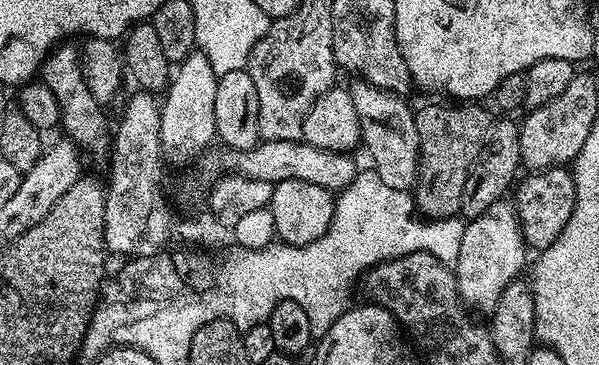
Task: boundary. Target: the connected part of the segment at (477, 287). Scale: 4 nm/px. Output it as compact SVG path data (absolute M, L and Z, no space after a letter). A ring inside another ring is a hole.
M504 198L493 202L485 214L476 220L467 220L461 234L461 254L457 254L454 266L455 281L459 297L468 309L490 313L497 306L497 298L501 298L505 286L520 279L523 267L526 269L529 249L523 243L523 231L519 225L519 216L515 213L515 205Z

